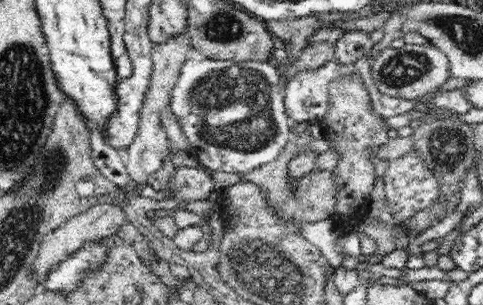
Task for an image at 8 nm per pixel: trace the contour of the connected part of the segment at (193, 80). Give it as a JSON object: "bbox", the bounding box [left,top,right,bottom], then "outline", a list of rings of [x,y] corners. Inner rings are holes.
{"bbox":[168,61,290,173],"outline":[[[185,61],[177,81],[170,91],[168,106],[178,117],[191,149],[197,149],[201,167],[225,173],[247,173],[273,161],[283,153],[289,142],[290,126],[284,94],[281,91],[280,73],[269,63],[261,61]]]}

